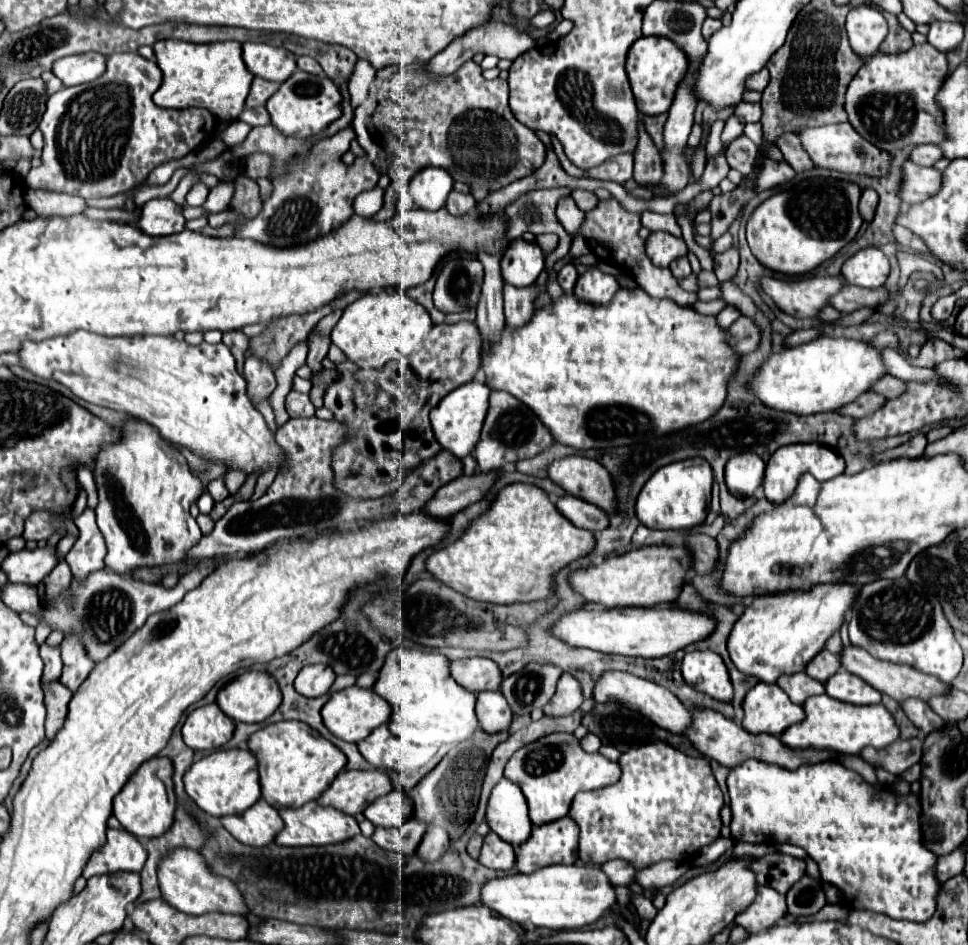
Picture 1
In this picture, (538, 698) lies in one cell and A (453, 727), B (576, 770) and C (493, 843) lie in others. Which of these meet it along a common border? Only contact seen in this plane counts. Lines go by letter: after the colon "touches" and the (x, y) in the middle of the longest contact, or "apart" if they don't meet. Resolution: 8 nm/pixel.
A: apart
B: apart
C: apart

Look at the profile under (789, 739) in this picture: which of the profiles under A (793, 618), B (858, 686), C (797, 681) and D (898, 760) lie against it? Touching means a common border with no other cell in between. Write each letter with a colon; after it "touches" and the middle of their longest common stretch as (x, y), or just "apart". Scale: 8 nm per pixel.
A: apart
B: touches (849, 702)
C: touches (811, 696)
D: touches (878, 748)

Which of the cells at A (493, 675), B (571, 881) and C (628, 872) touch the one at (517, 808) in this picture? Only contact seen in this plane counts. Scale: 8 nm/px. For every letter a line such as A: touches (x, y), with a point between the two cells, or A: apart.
A: apart
B: apart
C: apart

